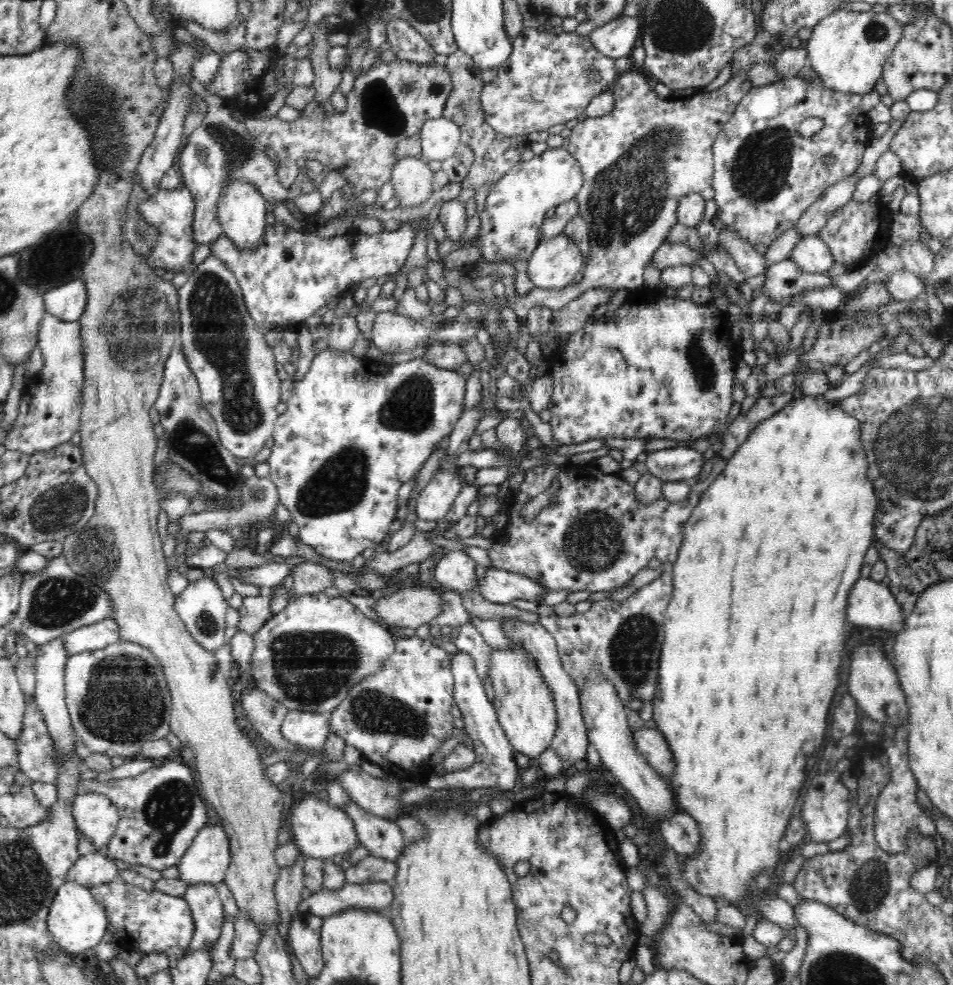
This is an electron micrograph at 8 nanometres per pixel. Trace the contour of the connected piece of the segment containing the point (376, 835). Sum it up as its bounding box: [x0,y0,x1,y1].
[341,800,406,862]

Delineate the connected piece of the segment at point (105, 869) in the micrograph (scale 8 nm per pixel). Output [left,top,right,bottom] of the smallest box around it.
[66,850,119,889]

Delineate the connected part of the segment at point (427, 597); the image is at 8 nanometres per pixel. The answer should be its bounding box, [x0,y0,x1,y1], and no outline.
[374,585,443,633]

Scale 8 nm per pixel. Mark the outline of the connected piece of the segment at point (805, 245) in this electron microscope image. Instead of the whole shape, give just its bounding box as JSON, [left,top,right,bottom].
[790,236,834,276]

